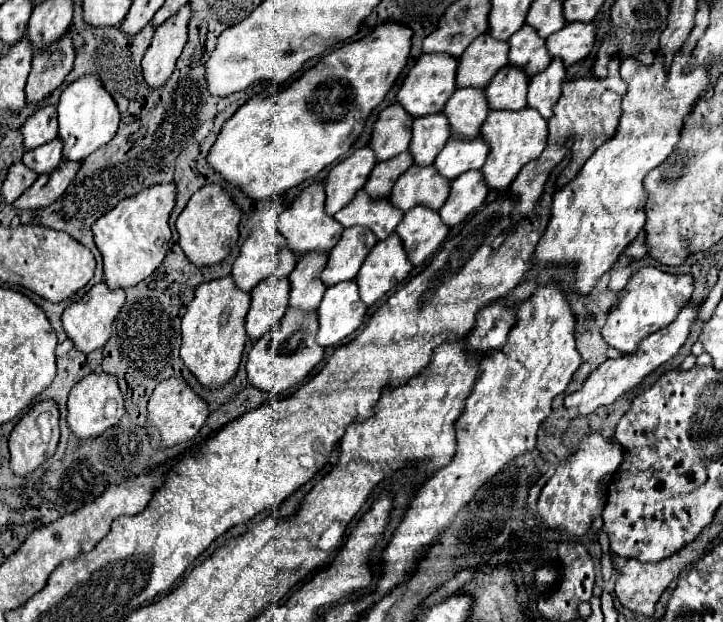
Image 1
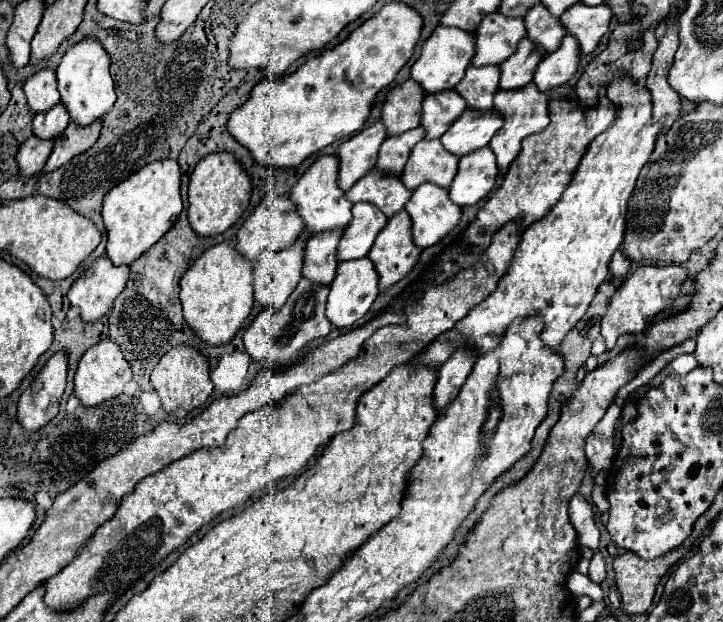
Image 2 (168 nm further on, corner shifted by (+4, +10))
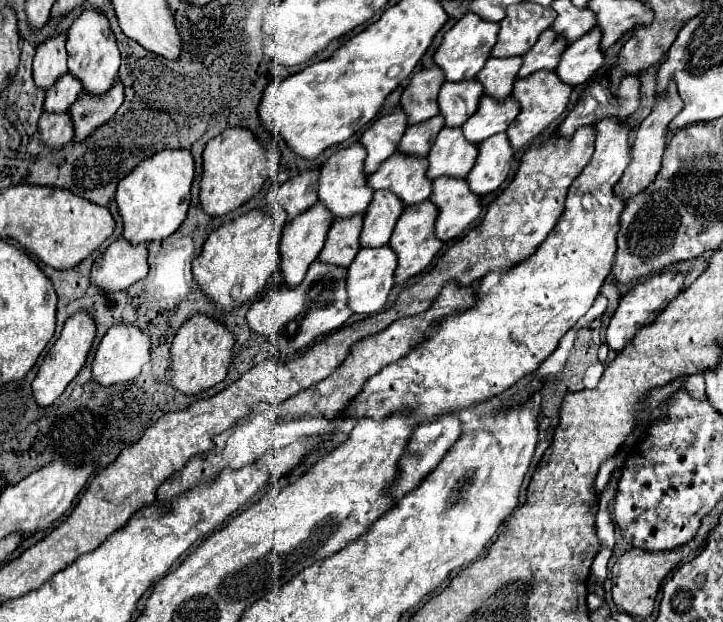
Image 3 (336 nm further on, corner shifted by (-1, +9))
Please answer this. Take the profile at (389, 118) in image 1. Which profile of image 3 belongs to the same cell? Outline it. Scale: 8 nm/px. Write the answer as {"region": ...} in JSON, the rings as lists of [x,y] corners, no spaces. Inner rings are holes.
{"region":[[[438,68],[416,72],[410,84],[404,88],[400,106],[408,118],[408,124],[420,124],[438,114],[438,90],[444,84],[444,76]]]}

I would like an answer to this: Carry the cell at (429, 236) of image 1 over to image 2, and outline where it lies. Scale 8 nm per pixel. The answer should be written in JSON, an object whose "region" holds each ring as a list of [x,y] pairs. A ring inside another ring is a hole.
{"region":[[[435,183],[417,187],[405,205],[413,221],[413,241],[431,247],[445,239],[461,221],[461,207],[449,199],[449,189]]]}

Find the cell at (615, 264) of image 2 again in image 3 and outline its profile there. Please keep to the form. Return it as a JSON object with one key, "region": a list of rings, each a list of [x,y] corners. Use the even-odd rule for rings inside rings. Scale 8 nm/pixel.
{"region":[[[606,280],[606,284],[602,286],[602,294],[608,298],[608,310],[606,312],[612,312],[614,306],[618,304],[620,300],[620,286],[616,280]]]}

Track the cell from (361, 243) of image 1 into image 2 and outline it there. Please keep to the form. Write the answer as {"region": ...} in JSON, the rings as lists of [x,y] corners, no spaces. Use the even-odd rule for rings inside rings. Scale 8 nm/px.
{"region":[[[371,203],[353,205],[353,221],[347,225],[345,235],[339,243],[339,261],[359,259],[369,253],[375,237],[385,227],[387,217]]]}

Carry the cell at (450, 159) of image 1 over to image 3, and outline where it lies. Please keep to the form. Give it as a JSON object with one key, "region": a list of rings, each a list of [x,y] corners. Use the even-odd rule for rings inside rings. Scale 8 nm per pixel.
{"region":[[[482,96],[476,114],[470,116],[468,122],[462,126],[464,138],[472,144],[480,144],[498,132],[506,132],[506,128],[512,124],[518,112],[520,106],[514,98],[496,102],[490,96]]]}

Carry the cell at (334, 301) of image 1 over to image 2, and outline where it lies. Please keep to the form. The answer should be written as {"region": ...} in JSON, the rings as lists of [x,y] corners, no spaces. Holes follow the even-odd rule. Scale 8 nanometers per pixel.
{"region":[[[369,257],[341,261],[337,269],[337,277],[331,283],[331,293],[327,299],[327,317],[335,327],[351,327],[355,325],[373,305],[379,293],[379,273]]]}

